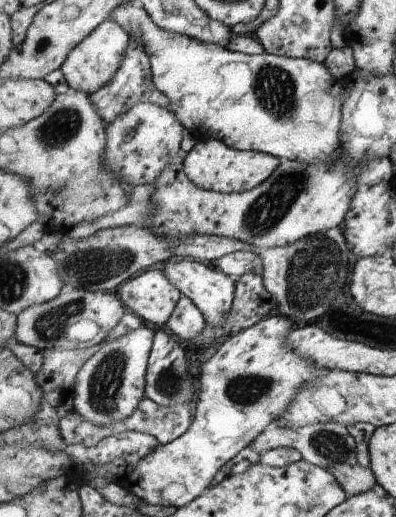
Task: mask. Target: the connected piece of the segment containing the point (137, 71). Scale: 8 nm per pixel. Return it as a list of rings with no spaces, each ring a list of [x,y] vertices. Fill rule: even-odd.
[[[136,38],[130,39],[130,48],[126,53],[126,60],[124,64],[120,66],[120,70],[116,73],[116,76],[112,78],[112,82],[108,82],[106,86],[102,86],[100,90],[90,94],[90,100],[92,104],[96,106],[96,110],[99,110],[102,120],[105,120],[105,124],[109,125],[116,120],[122,114],[126,114],[128,110],[132,110],[136,104],[144,104],[144,102],[154,102],[158,106],[164,106],[164,108],[172,108],[170,98],[160,92],[154,84],[154,74],[152,74],[152,65],[149,52],[146,52],[144,44],[138,42]]]

